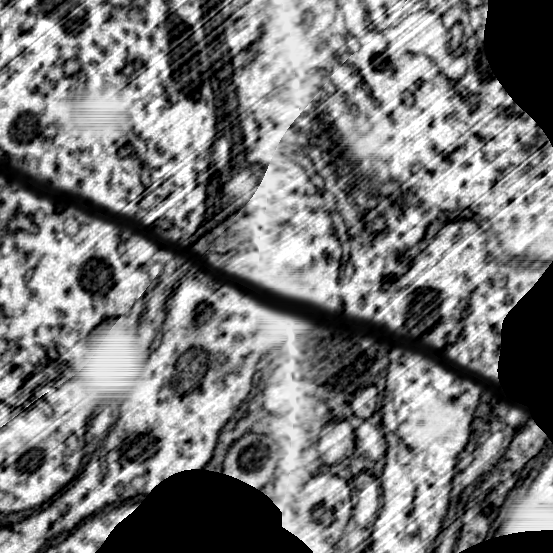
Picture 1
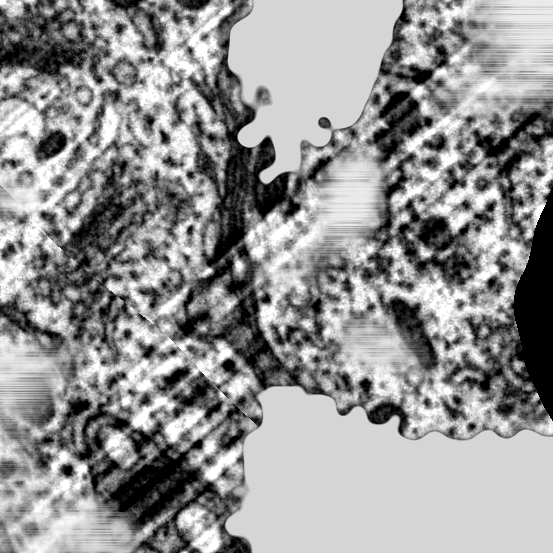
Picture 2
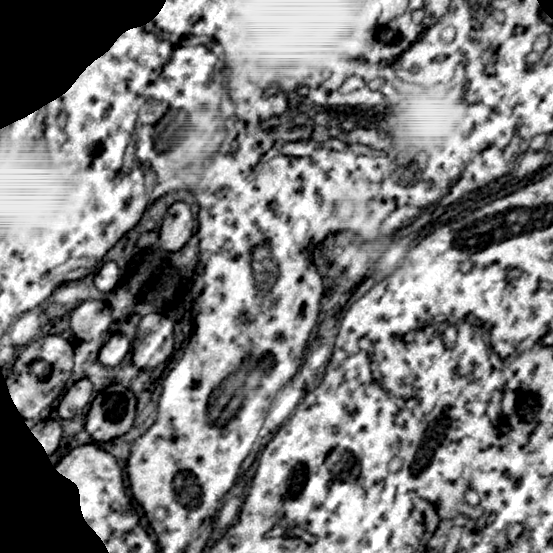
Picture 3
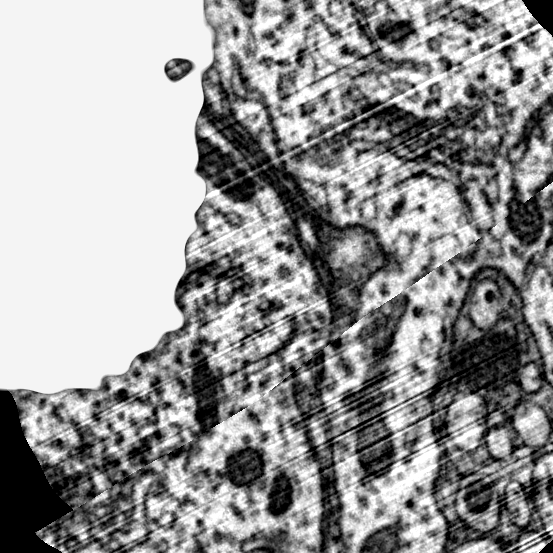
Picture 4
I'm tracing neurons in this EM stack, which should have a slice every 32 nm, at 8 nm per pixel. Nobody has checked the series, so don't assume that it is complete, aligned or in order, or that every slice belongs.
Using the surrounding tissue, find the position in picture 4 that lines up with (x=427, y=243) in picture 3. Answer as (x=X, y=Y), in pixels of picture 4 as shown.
(x=280, y=211)

